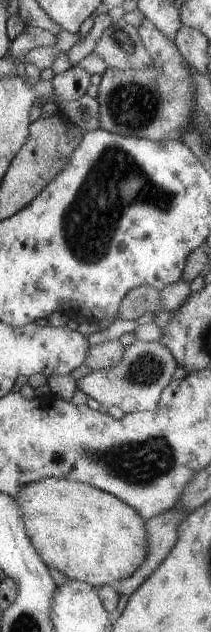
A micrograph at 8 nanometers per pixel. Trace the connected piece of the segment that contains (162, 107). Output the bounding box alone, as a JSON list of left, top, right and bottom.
[96,19,195,141]

